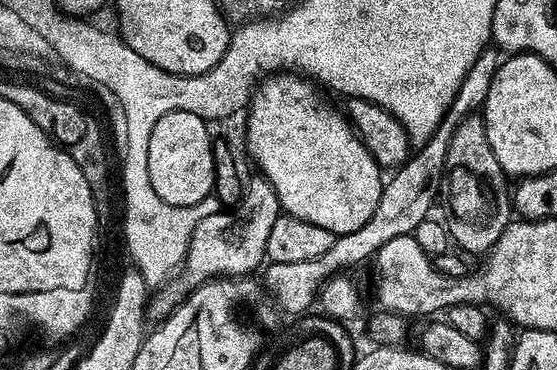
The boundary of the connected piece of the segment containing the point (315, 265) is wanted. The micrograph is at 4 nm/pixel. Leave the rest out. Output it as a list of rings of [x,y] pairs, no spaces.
[[[487,48],[482,51],[482,55],[476,60],[476,64],[472,64],[472,68],[468,68],[468,76],[464,76],[464,80],[460,84],[460,88],[456,92],[456,96],[452,100],[452,104],[446,109],[444,120],[436,128],[436,132],[425,143],[421,145],[419,152],[411,153],[410,157],[393,171],[394,174],[385,179],[382,195],[376,204],[376,212],[372,212],[372,216],[368,216],[368,220],[364,220],[364,224],[360,224],[360,228],[356,228],[356,232],[348,232],[347,234],[337,235],[332,244],[332,248],[328,248],[328,252],[324,252],[324,256],[316,256],[316,260],[300,260],[293,264],[280,264],[279,262],[270,262],[265,267],[266,278],[264,277],[264,285],[273,301],[279,307],[282,306],[288,313],[293,316],[302,316],[311,308],[310,305],[319,301],[323,286],[332,278],[337,278],[343,272],[350,272],[353,266],[358,266],[361,262],[369,263],[377,254],[380,248],[384,248],[384,244],[388,244],[388,240],[396,240],[396,236],[404,236],[405,234],[413,234],[416,224],[420,224],[420,220],[431,217],[434,201],[439,201],[440,191],[444,186],[444,175],[446,172],[446,153],[448,152],[448,144],[452,144],[452,132],[456,132],[456,128],[460,124],[460,120],[464,120],[469,114],[481,111],[486,104],[488,96],[488,88],[492,88],[492,80],[496,76],[500,65],[500,54],[497,49]]]

